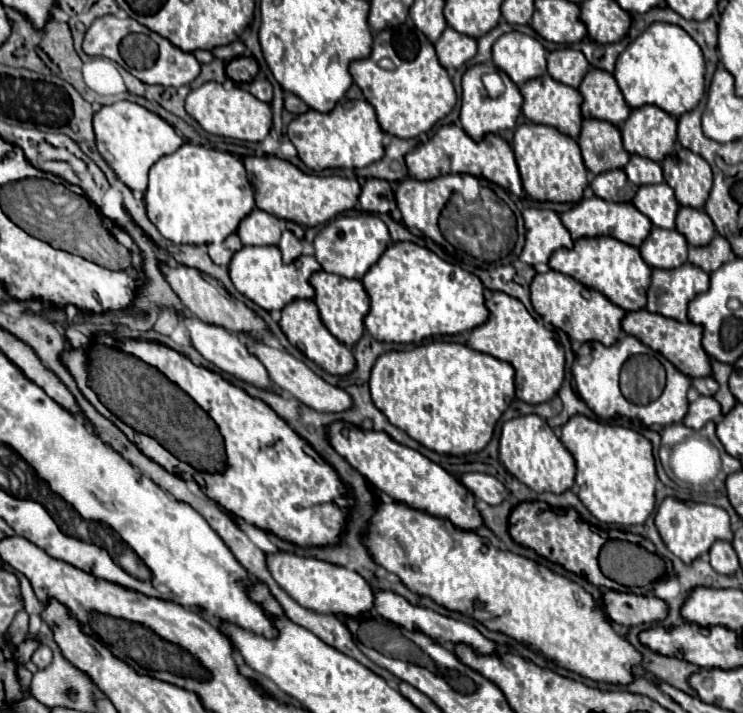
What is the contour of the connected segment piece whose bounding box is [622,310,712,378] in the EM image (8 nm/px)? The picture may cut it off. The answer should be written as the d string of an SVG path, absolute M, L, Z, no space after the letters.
M636 310L636 312L626 312L622 320L622 330L630 336L636 336L642 344L650 346L652 350L660 352L664 358L668 358L682 374L688 378L698 378L698 376L710 376L710 358L702 350L702 328L692 324L692 322L678 322L672 318L666 318L662 314L652 314L648 310Z

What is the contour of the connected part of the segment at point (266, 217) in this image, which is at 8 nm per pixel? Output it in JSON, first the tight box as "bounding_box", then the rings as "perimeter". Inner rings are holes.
{"bounding_box":[236,208,280,246],"perimeter":[[[254,208],[238,226],[236,234],[240,236],[242,244],[250,244],[250,246],[266,246],[272,244],[276,246],[280,242],[280,222],[276,216]]]}

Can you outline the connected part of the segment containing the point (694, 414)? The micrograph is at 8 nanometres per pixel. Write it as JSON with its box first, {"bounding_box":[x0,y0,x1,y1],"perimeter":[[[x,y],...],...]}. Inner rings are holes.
{"bounding_box":[684,396,722,430],"perimeter":[[[700,396],[694,402],[690,402],[690,410],[688,410],[686,418],[684,418],[684,424],[688,428],[700,430],[706,422],[718,420],[720,416],[722,416],[720,404],[714,398],[710,398],[710,396]]]}

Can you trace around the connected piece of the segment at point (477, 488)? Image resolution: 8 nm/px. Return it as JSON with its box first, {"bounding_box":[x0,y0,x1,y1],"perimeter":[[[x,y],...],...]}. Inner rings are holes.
{"bounding_box":[458,472,508,504],"perimeter":[[[468,472],[468,474],[460,474],[458,480],[470,490],[474,492],[478,498],[482,498],[488,504],[500,504],[506,496],[508,490],[502,486],[502,482],[498,482],[494,476],[490,474],[482,474],[482,472]]]}

